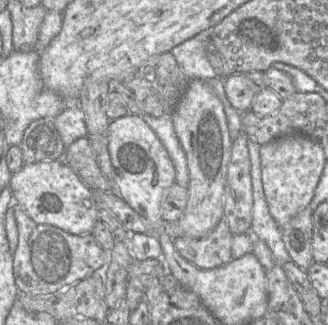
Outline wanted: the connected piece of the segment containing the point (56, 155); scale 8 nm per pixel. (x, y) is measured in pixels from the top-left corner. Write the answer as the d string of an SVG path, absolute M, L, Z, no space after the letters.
M51 118L33 121L24 132L20 148L24 164L62 159L66 150Z

